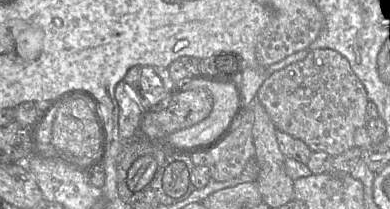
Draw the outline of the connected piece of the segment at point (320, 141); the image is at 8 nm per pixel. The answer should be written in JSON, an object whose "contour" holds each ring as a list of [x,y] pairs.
{"contour":[[[315,49],[305,59],[290,64],[270,75],[257,92],[257,98],[270,116],[277,130],[304,141],[312,151],[322,151],[331,156],[340,155],[355,147],[356,129],[368,123],[367,91],[352,70],[348,60],[332,49]]]}

